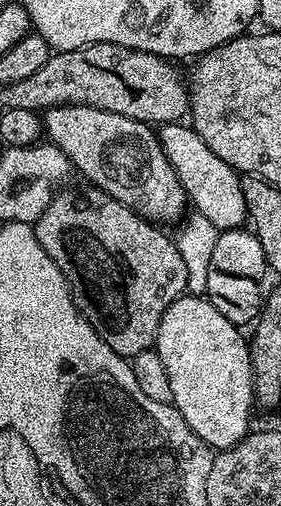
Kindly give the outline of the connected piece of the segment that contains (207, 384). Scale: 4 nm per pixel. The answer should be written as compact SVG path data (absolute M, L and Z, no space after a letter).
M185 294L162 314L154 350L158 358L162 358L162 366L166 366L166 374L170 377L170 394L172 404L182 414L186 426L202 438L213 450L223 450L234 446L243 436L248 435L254 409L254 386L252 385L252 350L237 325L215 308L211 300L203 295Z

